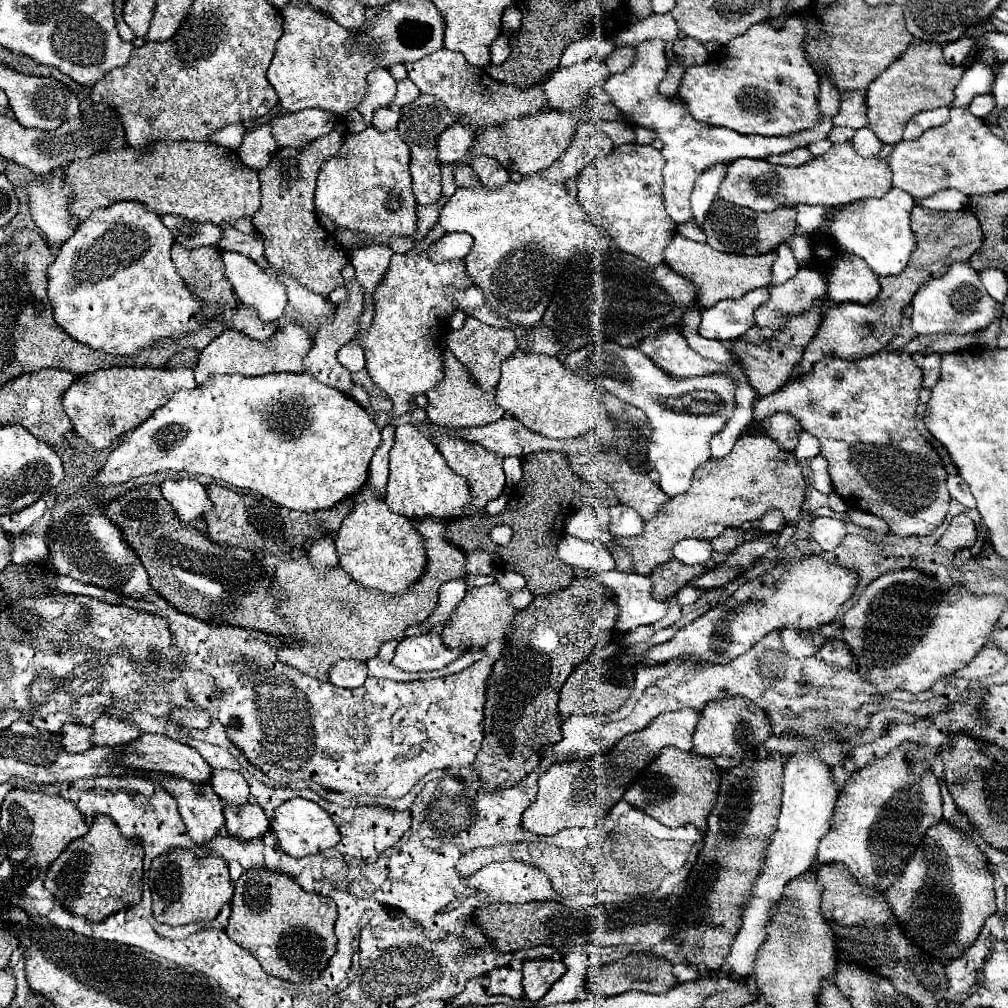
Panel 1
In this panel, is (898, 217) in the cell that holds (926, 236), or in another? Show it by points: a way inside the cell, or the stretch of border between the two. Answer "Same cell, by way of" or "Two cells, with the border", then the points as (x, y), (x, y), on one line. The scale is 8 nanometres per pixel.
Two cells, with the border (879, 278), (897, 276), (909, 264), (913, 251), (917, 246), (917, 238), (910, 224), (911, 211), (916, 205)

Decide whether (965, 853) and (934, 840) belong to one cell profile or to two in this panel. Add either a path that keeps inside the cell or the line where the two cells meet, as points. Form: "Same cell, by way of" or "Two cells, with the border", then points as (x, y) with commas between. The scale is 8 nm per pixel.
Same cell, by way of (949, 842)

